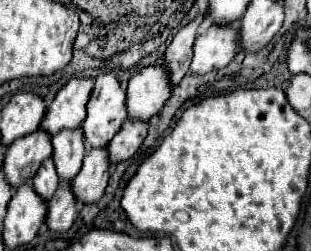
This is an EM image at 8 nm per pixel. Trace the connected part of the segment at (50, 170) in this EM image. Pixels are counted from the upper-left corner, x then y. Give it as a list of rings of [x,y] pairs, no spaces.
[[[45,159],[43,167],[39,167],[39,171],[33,177],[33,187],[45,201],[49,201],[55,195],[57,185],[59,185],[59,177],[55,165],[51,163],[51,159]]]

